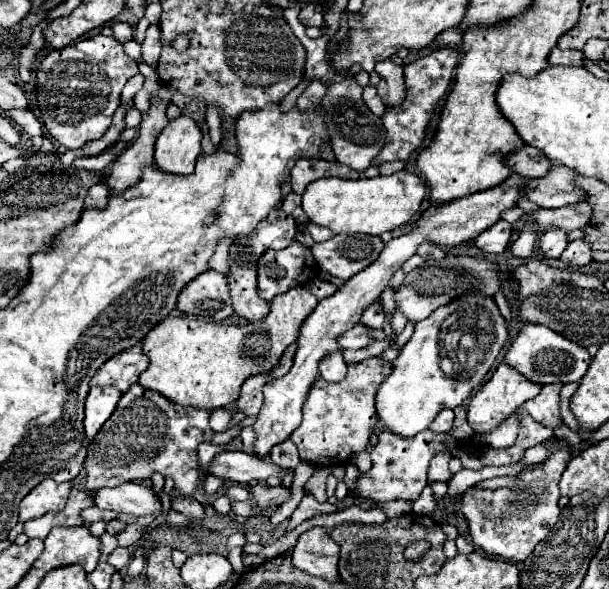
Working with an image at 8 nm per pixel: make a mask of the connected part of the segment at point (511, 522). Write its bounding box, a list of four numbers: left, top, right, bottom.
[462,437,572,563]

